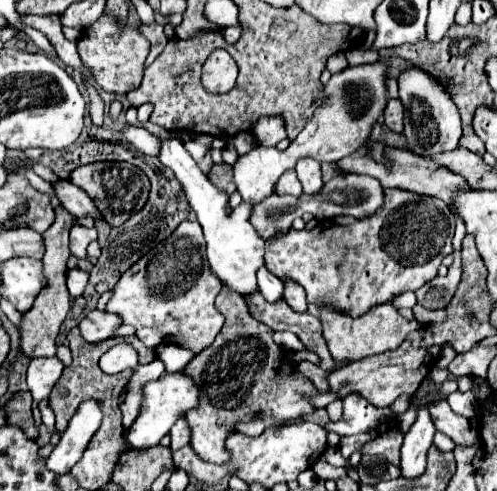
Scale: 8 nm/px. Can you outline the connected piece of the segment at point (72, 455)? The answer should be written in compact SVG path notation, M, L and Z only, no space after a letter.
M82 401L74 417L70 419L70 427L62 433L60 443L52 451L52 455L46 459L46 465L56 475L68 473L80 459L84 449L88 447L90 439L98 431L102 423L102 411L98 401Z

